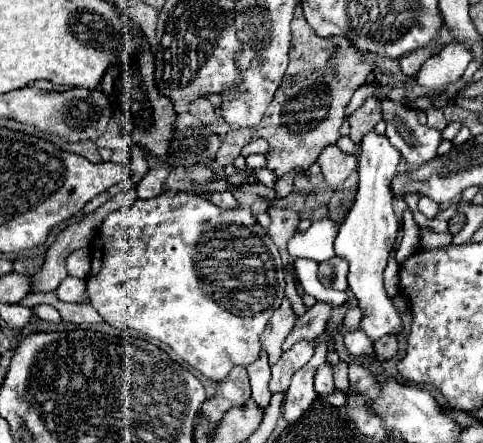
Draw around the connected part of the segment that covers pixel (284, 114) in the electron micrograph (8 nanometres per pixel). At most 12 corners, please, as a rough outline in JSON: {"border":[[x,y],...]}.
{"border":[[291,24],[289,68],[263,120],[233,128],[205,100],[217,164],[265,138],[277,176],[337,142],[373,60],[345,36]]}

